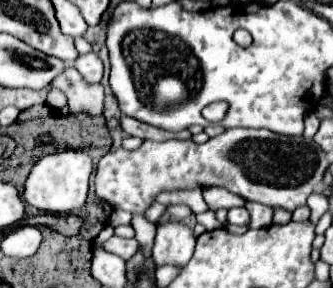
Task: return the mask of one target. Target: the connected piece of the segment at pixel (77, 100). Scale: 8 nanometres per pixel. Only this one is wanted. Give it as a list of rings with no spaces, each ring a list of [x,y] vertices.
[[[73,66],[59,76],[59,90],[63,90],[69,98],[69,108],[75,114],[89,114],[101,116],[103,114],[103,86],[101,84],[87,84]]]

